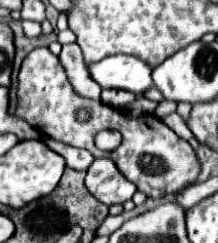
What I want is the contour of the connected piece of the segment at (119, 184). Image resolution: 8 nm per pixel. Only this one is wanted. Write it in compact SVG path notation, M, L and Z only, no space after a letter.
M96 158L90 164L86 174L86 188L98 202L106 206L124 204L136 192L136 186L120 174L110 158Z

